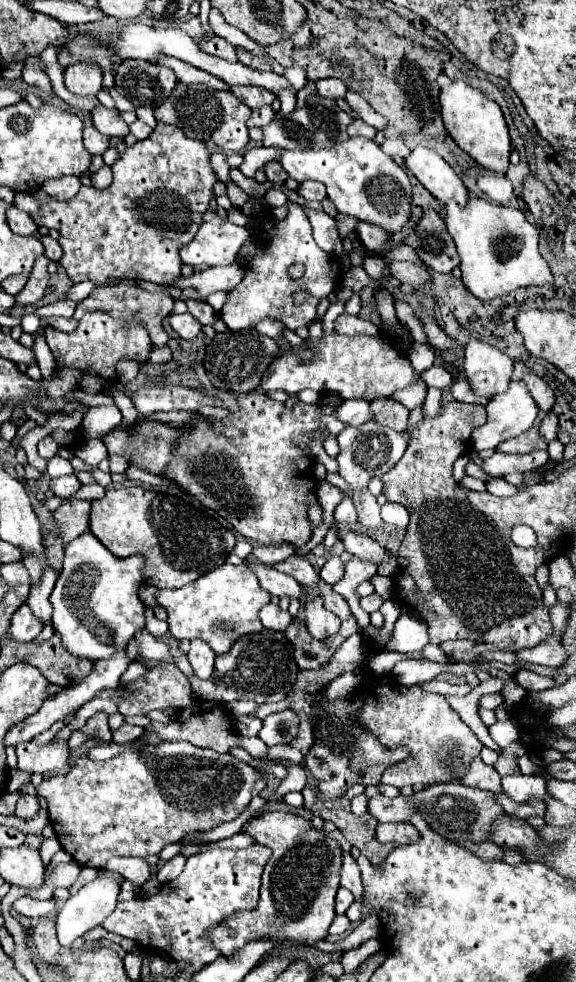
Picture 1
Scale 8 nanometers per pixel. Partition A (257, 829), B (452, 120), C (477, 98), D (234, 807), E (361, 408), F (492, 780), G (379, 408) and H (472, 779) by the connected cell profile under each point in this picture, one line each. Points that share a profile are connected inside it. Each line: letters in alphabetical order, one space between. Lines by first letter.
A
B C
D
E
F H
G

